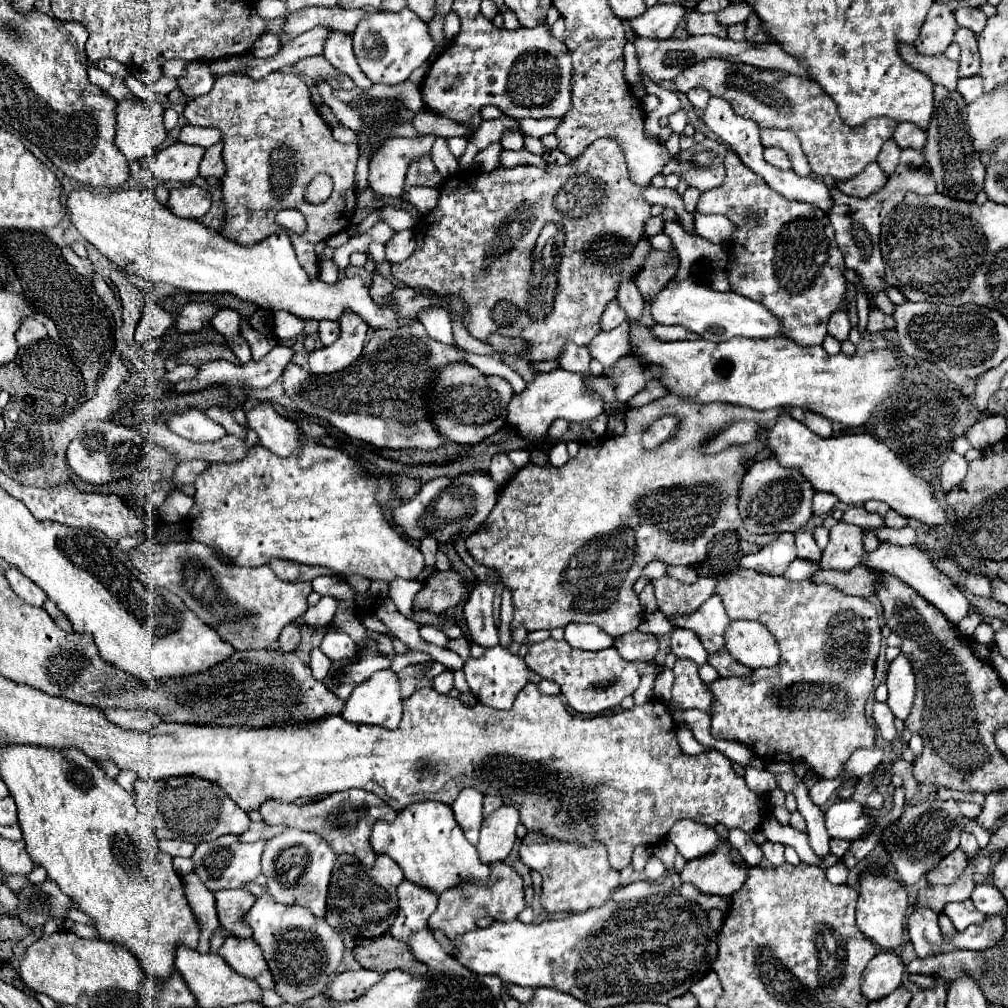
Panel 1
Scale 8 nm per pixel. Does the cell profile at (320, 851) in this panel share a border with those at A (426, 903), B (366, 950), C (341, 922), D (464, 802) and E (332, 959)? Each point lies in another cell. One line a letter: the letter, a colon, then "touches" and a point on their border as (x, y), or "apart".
A: apart
B: apart
C: touches (327, 890)
D: apart
E: touches (293, 904)

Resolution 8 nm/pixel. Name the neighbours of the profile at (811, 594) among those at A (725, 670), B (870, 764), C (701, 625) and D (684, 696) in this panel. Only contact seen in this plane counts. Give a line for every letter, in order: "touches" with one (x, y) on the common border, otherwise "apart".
A: touches (737, 677)
B: touches (851, 755)
C: touches (723, 606)
D: touches (715, 698)

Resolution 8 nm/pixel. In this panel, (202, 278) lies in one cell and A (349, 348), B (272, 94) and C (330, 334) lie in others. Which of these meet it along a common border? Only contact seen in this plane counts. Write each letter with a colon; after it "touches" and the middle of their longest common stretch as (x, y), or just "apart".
A: touches (355, 314)
B: touches (246, 246)
C: touches (329, 319)

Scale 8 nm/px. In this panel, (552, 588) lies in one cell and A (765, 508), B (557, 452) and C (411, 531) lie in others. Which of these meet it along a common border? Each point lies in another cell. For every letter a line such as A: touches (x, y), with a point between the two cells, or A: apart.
A: touches (738, 497)
B: touches (561, 465)
C: touches (493, 507)

